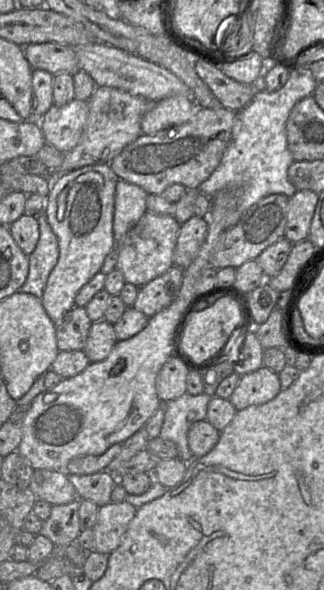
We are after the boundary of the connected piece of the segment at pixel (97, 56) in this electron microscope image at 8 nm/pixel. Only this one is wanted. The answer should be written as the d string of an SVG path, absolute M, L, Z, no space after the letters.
M87 43L72 47L77 56L79 70L88 73L97 87L116 88L151 103L178 95L193 98L190 88L176 75L138 55L102 43Z

